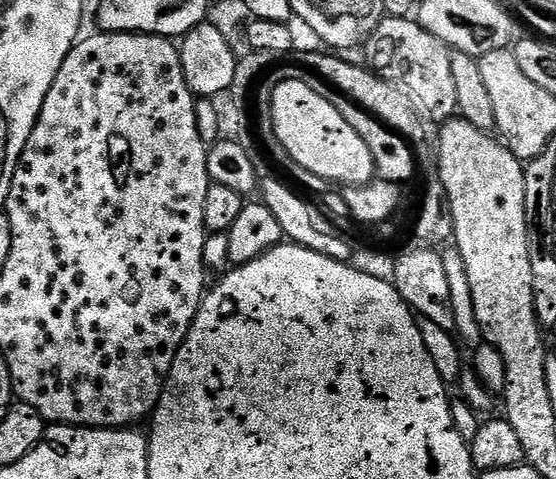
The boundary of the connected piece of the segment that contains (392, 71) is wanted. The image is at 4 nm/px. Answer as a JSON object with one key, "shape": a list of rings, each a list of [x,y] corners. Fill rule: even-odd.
{"shape":[[[384,16],[383,22],[367,38],[366,49],[366,64],[384,81],[398,83],[416,98],[423,97],[428,111],[431,112],[432,122],[435,120],[436,123],[442,123],[456,116],[457,86],[450,62],[452,50],[448,49],[444,41],[425,31],[418,20]]]}

